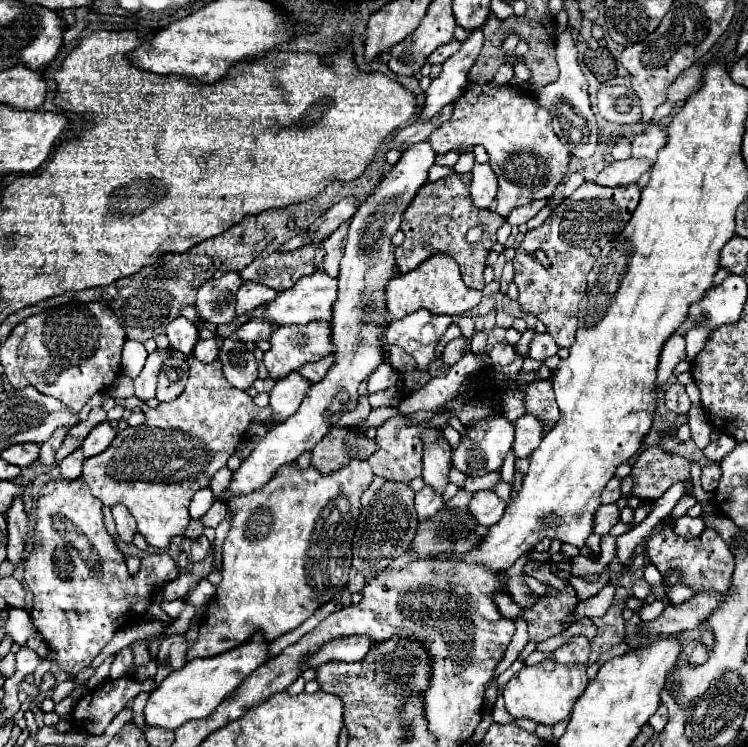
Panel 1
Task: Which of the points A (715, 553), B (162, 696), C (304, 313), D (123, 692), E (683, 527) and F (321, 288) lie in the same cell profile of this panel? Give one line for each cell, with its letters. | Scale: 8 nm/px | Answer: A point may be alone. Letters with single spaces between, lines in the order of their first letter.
A
B
C F
D
E

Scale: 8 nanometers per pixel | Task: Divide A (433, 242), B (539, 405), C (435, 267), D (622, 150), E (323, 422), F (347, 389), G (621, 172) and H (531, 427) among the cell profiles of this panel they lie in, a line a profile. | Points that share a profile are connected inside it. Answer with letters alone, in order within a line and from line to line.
A
B
C
D
E F
G
H

